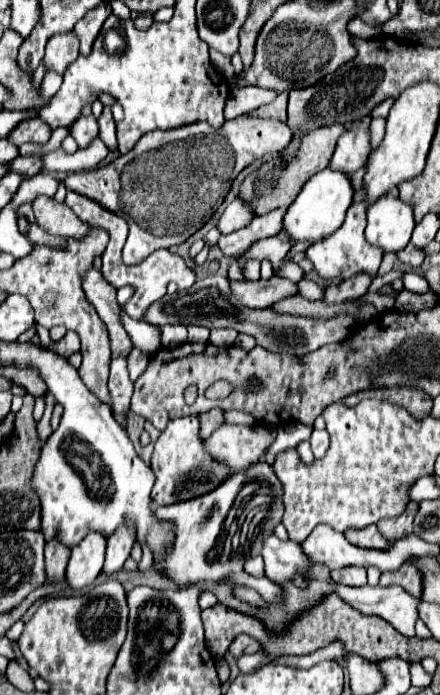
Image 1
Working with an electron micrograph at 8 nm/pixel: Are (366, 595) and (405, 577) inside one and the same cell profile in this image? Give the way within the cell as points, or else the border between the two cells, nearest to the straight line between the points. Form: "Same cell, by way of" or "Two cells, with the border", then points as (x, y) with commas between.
Two cells, with the border (379, 585), (384, 587), (399, 585), (401, 586), (401, 588), (404, 588), (409, 594), (411, 594), (412, 597), (420, 599)

